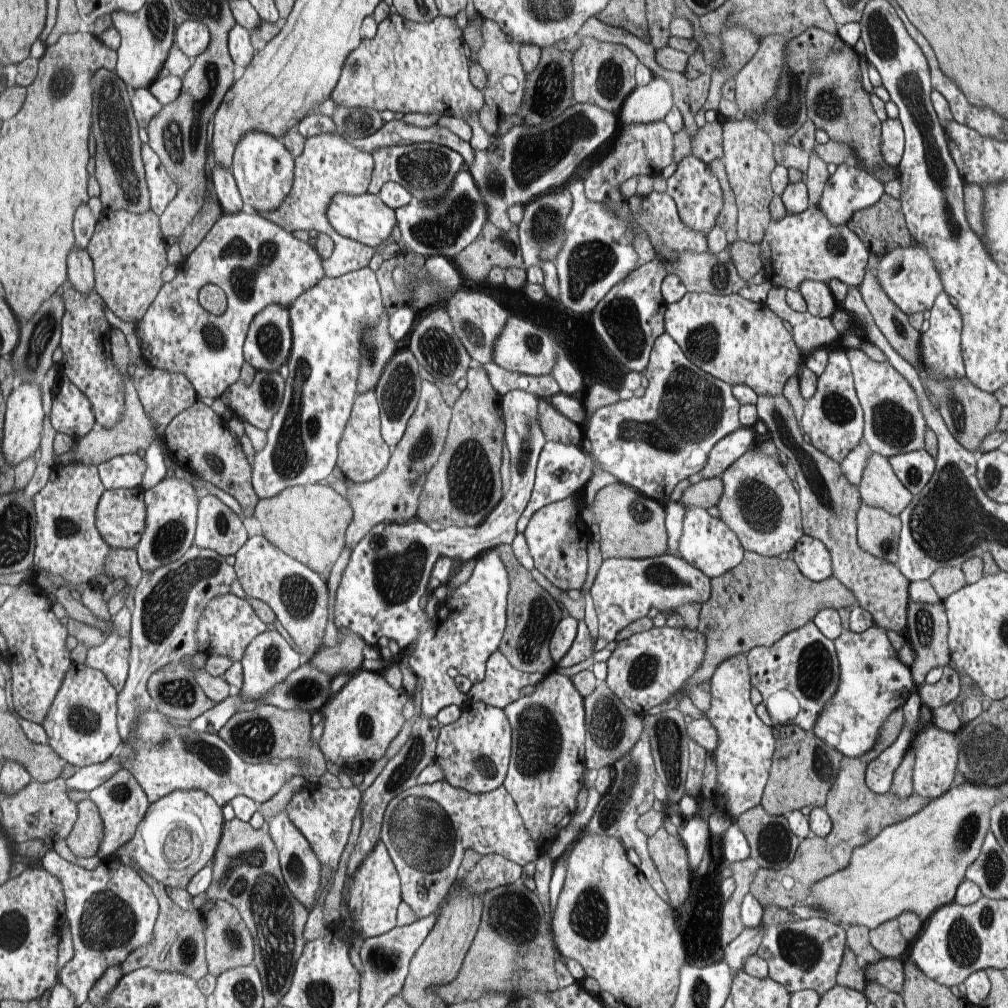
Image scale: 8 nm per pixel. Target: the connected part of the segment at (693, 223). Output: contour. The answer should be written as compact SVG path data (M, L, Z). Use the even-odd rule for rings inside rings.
M695 155L684 158L676 168L676 172L667 180L667 194L672 196L681 220L694 231L708 235L709 231L717 224L717 217L723 208L724 198L721 185L716 176L711 172L708 164L702 162Z

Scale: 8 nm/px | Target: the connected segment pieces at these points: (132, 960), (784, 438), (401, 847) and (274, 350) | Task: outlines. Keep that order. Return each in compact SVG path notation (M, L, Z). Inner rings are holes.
M140 872L140 876L148 882L153 894L160 900L160 917L157 919L153 944L137 949L126 958L121 965L124 974L147 967L156 971L184 974L196 982L205 978L209 974L209 966L205 954L204 920L200 912L182 910L169 898L168 889L161 883L154 881L154 878L144 872Z
M782 393L760 395L755 406L766 438L773 442L779 452L786 455L794 467L803 532L822 542L828 550L831 557L831 577L836 578L855 597L855 606L866 610L876 627L886 632L904 634L911 582L894 563L871 556L859 546L856 516L862 502L858 488L847 482L838 463L811 443L806 443L790 402Z
M439 781L398 792L383 815L379 839L388 848L400 874L404 902L420 918L428 917L442 906L468 848L483 856L501 855L522 868L540 856L516 804L502 786L490 793L473 794Z
M269 305L253 319L249 327L244 358L257 372L277 372L287 363L292 344L288 308Z

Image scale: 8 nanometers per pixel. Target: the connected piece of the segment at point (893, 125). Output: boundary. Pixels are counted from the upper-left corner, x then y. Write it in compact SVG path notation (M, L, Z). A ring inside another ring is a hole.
M897 119L881 122L881 146L879 147L883 162L896 169L901 162L905 150L903 127Z

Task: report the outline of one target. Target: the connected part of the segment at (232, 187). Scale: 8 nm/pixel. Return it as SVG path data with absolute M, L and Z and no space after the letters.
M212 165L213 186L224 214L239 213L245 209L230 169Z

